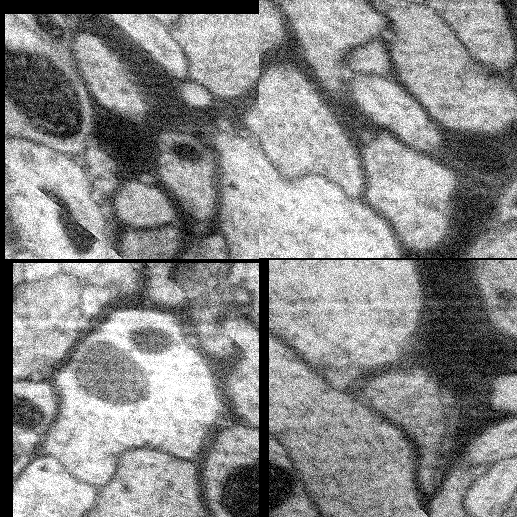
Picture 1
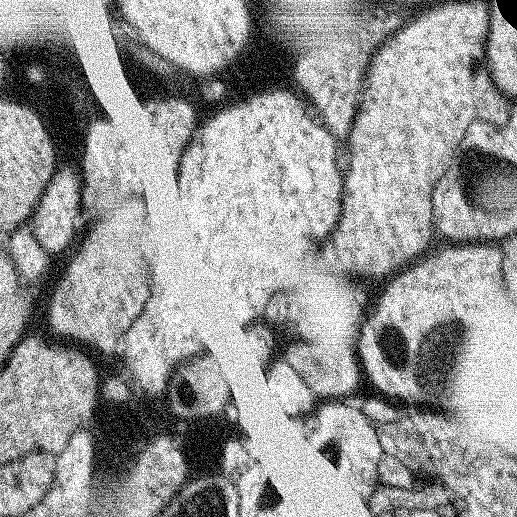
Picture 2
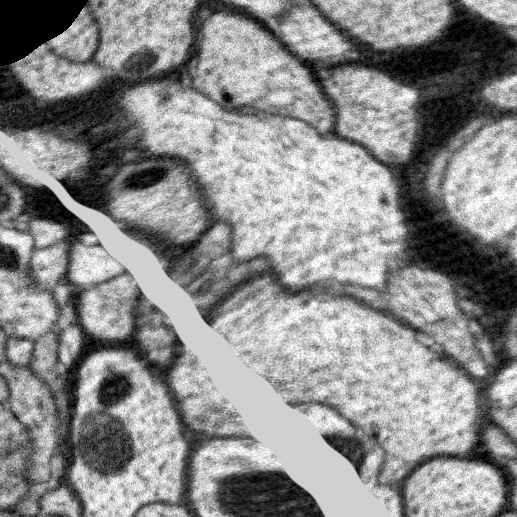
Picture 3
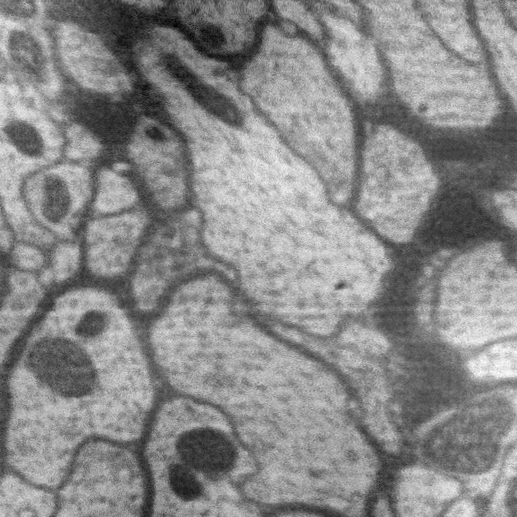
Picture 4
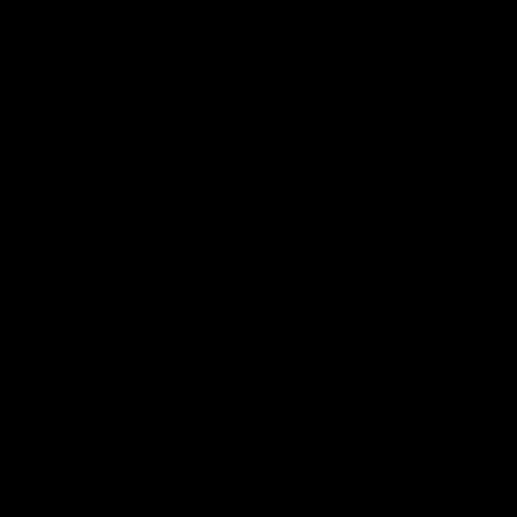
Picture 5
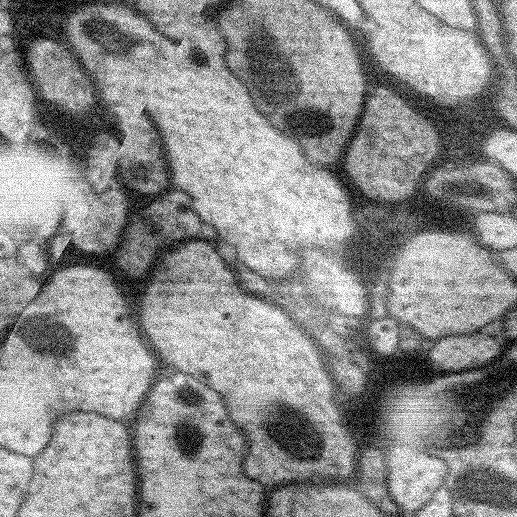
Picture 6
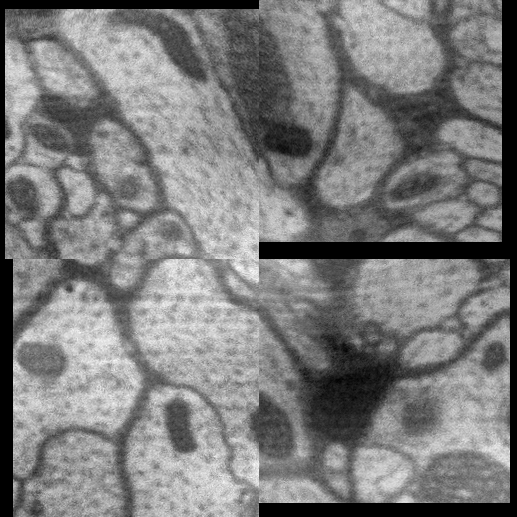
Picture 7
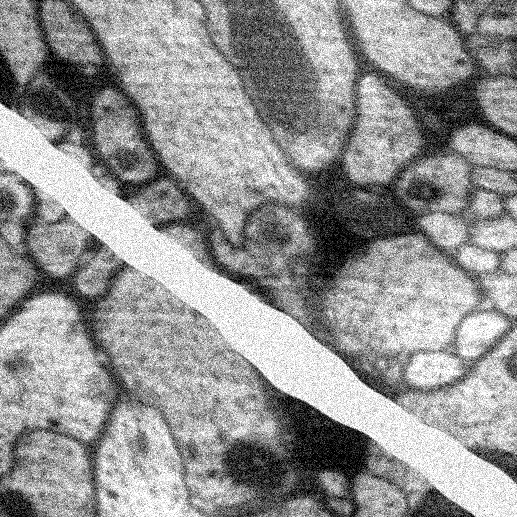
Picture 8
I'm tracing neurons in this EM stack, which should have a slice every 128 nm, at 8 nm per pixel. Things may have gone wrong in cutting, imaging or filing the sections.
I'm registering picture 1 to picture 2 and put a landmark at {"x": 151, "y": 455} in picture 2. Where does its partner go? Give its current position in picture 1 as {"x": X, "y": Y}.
{"x": 123, "y": 85}

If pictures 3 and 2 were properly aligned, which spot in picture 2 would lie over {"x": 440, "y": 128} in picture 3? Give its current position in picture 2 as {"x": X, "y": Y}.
{"x": 151, "y": 89}

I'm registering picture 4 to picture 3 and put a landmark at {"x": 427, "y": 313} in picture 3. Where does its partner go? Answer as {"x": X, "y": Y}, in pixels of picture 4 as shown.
{"x": 374, "y": 380}

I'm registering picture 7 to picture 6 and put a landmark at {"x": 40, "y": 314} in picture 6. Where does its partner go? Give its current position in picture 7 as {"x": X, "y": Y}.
{"x": 46, "y": 335}

